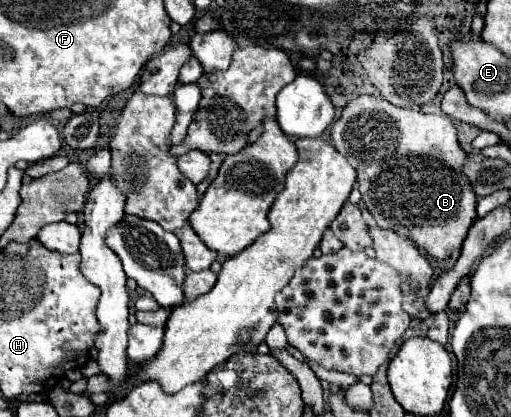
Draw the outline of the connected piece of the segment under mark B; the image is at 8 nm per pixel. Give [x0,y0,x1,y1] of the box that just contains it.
[330,95,478,259]

